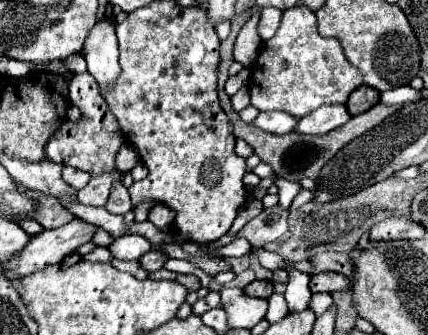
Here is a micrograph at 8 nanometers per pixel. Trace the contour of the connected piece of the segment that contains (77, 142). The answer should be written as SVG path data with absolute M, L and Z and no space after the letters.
M90 72L72 76L70 100L72 100L72 104L76 104L80 108L82 120L80 122L64 122L60 126L60 130L46 144L46 156L52 162L68 164L68 166L86 170L90 174L102 174L102 172L116 170L114 156L116 156L118 148L124 144L124 134L122 134L116 118L110 114L108 104L100 96L98 84L94 82L94 78L90 78Z

